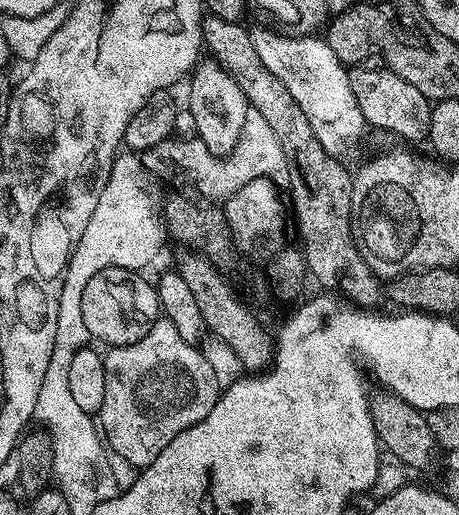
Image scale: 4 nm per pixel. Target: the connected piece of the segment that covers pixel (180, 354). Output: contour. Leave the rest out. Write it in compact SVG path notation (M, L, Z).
M162 317L154 320L152 327L140 340L124 347L110 348L103 355L103 364L105 365L105 401L101 401L101 409L97 413L97 423L101 428L101 435L106 446L116 456L119 454L125 462L132 463L135 469L145 468L153 461L157 461L157 453L161 453L161 449L165 449L165 445L169 445L169 441L173 441L173 437L177 437L177 433L185 433L185 429L197 425L197 421L204 419L209 413L209 409L213 409L213 405L219 400L221 394L221 389L217 385L217 377L213 377L213 369L209 369L209 361L205 361L202 350L196 344L185 341L181 337L181 333L177 333L177 328L169 320Z

